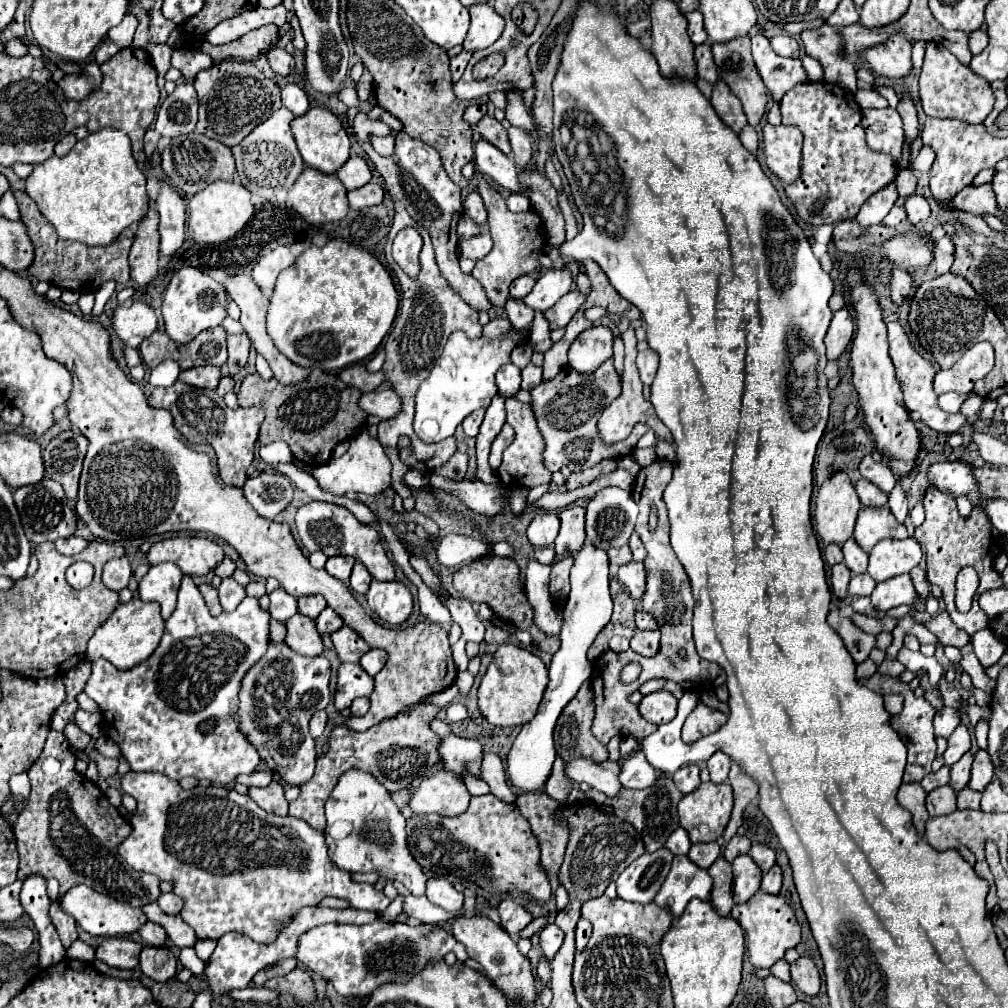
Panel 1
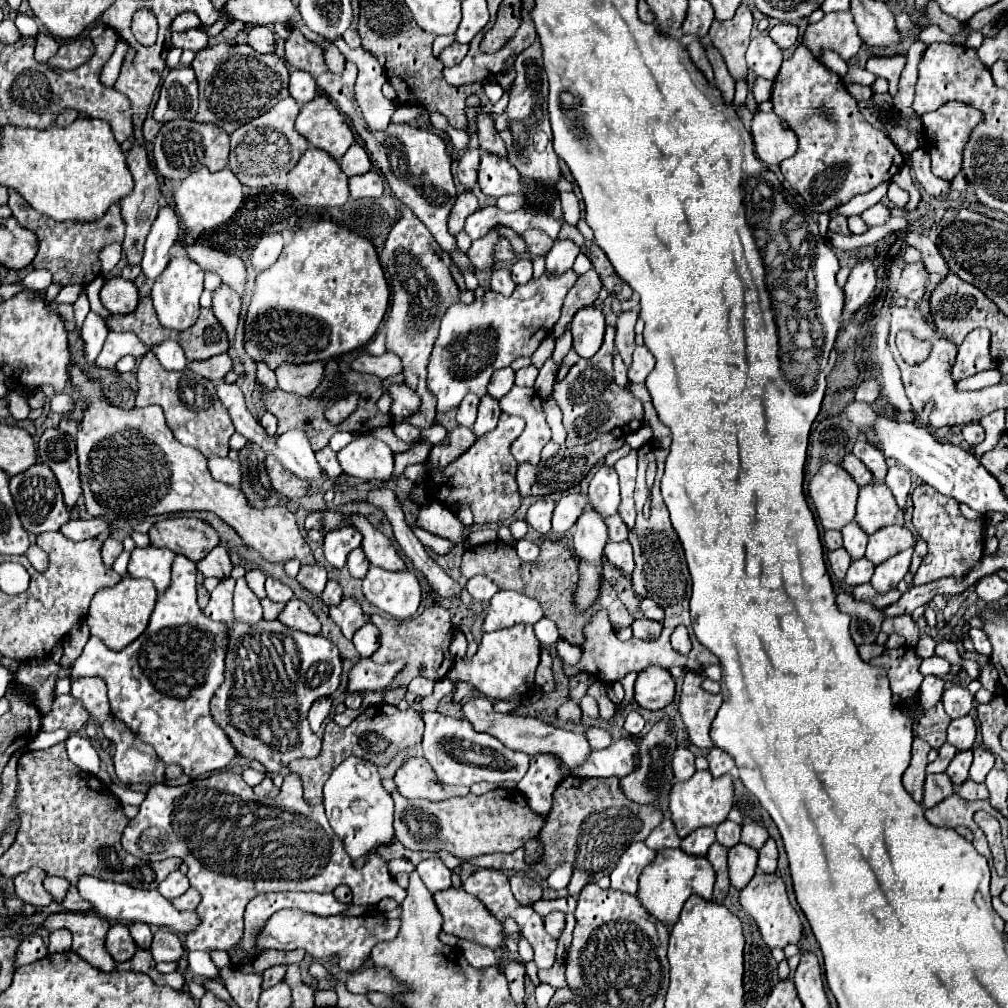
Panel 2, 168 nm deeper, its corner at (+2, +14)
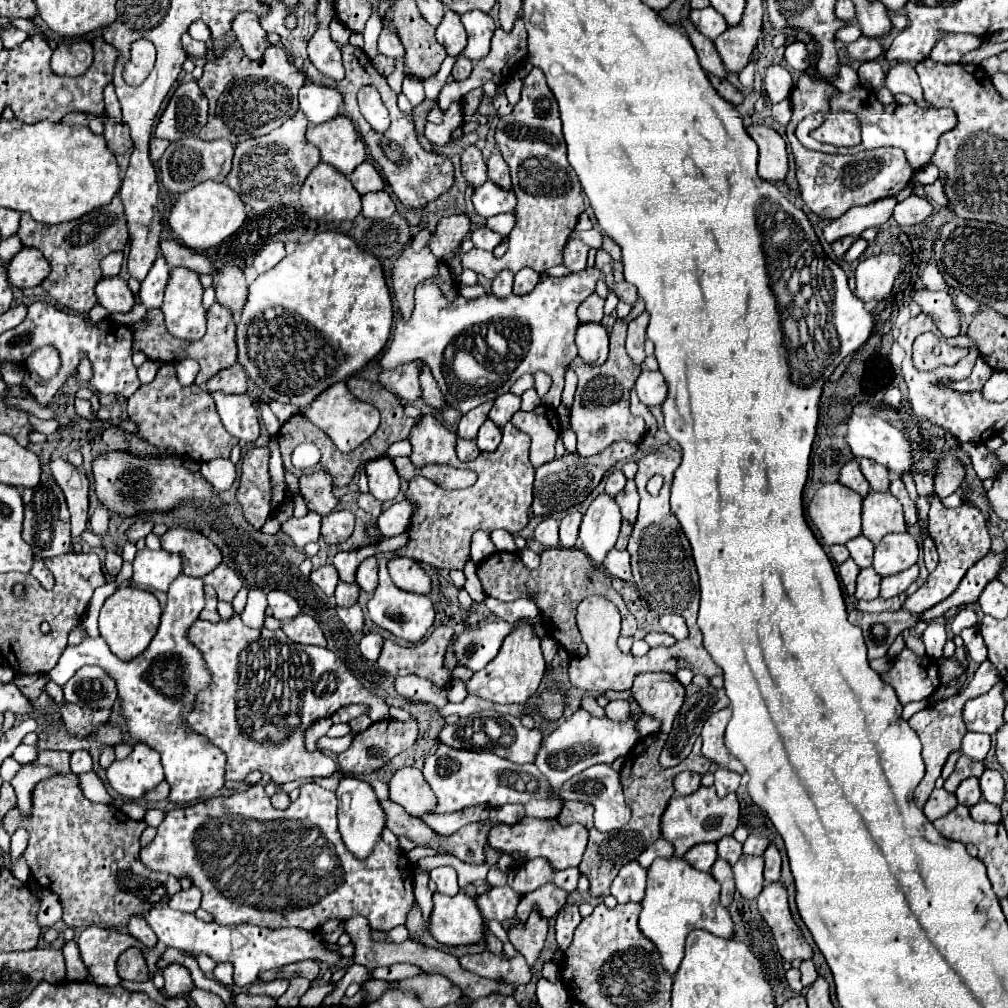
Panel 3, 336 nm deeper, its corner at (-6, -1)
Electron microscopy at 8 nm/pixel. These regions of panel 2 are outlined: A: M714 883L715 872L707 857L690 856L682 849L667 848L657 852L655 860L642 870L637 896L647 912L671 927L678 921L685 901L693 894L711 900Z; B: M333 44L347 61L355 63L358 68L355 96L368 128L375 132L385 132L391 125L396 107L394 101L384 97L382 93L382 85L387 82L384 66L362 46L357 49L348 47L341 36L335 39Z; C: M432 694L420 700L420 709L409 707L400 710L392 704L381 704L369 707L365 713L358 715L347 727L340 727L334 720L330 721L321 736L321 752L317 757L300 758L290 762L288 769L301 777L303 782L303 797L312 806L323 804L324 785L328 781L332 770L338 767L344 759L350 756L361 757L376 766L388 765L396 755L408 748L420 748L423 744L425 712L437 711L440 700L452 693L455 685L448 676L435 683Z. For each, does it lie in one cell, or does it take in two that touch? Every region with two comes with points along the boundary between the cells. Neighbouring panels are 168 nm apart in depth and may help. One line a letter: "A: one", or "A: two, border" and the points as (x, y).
A: one
B: one
C: one

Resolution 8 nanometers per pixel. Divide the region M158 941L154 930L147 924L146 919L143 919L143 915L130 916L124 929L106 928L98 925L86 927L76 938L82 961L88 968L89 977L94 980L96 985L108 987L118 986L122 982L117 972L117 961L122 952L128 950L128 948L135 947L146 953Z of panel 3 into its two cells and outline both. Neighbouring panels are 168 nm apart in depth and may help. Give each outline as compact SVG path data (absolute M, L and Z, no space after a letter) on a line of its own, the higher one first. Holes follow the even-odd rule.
M143 915L130 916L124 930L127 930L130 935L134 936L134 939L140 940L149 949L153 948L159 941L146 919L143 919Z
M98 925L83 929L76 942L89 977L96 985L108 987L118 986L122 982L117 972L117 961L122 952L131 947L139 948L144 953L149 949L127 930Z

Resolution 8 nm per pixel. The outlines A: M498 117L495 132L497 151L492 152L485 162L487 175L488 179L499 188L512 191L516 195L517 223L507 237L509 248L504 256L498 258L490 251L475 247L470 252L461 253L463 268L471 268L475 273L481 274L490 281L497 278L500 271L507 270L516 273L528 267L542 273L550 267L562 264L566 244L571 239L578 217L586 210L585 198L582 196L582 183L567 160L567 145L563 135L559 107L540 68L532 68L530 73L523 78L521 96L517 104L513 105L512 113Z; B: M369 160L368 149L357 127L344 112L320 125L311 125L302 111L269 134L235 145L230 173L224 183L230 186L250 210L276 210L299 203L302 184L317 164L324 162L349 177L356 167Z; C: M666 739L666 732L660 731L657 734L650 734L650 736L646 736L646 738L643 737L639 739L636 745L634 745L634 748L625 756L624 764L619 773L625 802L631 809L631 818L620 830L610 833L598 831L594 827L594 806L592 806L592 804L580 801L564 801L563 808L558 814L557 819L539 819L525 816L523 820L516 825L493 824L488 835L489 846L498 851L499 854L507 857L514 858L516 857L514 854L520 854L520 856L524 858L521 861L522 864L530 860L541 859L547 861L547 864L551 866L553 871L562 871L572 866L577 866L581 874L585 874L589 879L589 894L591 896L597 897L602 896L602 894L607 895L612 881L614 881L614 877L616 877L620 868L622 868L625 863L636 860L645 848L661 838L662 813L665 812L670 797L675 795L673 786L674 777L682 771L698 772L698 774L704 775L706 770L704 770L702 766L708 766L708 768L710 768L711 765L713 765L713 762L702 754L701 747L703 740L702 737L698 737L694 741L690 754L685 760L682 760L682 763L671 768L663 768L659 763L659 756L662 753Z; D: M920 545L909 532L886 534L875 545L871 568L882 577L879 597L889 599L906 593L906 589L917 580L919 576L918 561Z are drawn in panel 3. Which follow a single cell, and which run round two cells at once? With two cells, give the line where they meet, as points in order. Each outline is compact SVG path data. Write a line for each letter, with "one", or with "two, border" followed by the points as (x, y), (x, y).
A: two, border (497, 151), (507, 163), (511, 190)
B: two, border (310, 124), (305, 131), (305, 137), (317, 149), (321, 161)
C: two, border (557, 819), (563, 825), (574, 822), (581, 823), (588, 832), (587, 844), (579, 866)
D: two, border (915, 564), (913, 563), (901, 571), (882, 577)

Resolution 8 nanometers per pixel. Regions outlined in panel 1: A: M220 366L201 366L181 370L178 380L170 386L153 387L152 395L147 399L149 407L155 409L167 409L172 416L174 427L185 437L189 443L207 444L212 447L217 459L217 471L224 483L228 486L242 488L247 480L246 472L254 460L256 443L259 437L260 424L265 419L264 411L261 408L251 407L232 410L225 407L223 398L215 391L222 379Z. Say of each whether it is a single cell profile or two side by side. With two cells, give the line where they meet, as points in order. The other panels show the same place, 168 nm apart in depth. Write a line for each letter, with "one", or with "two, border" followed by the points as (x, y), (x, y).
A: two, border (178, 380), (200, 388), (214, 390)

